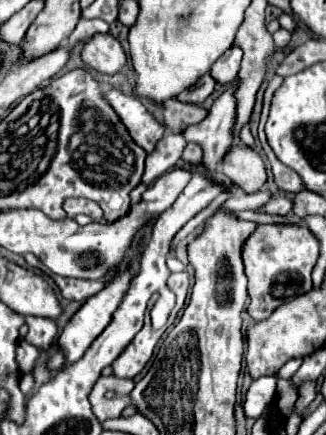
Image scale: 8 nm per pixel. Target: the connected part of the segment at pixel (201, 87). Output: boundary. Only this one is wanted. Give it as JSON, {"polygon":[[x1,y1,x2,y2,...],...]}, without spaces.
{"polygon":[[206,73,192,89,180,93,180,95,178,95,178,101,182,101,182,103,192,103,192,105,202,105,202,103,206,101,206,97,214,91,214,85,216,85,216,81,212,79,210,73]]}

